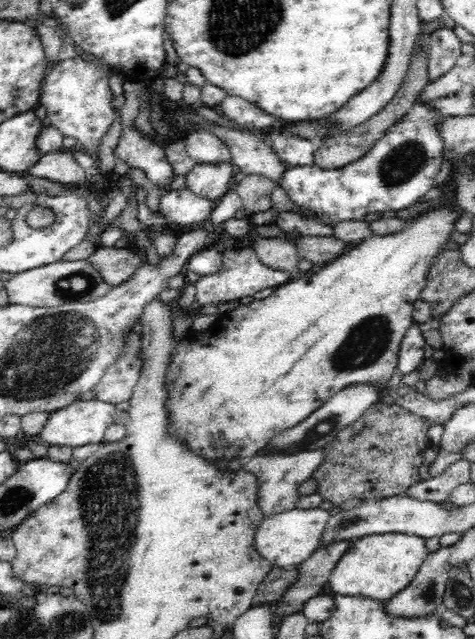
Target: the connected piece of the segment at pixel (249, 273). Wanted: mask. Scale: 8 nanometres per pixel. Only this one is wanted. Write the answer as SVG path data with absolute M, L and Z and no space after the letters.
M245 247L241 250L226 249L221 252L221 260L223 264L220 265L217 272L200 276L194 283L196 300L201 307L231 302L231 300L239 301L240 298L253 296L253 294L263 289L272 291L274 288L291 280L289 272L283 272L261 263L252 248Z

